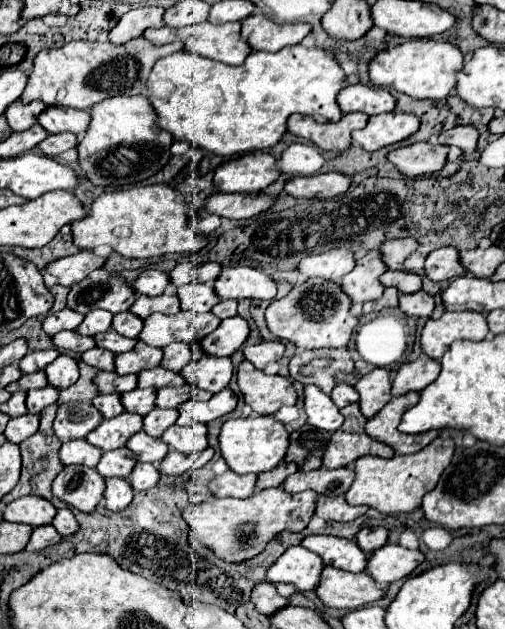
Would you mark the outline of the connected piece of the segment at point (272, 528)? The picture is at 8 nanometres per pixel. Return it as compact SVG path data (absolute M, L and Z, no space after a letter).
M279 486L279 488L267 488L255 492L245 500L221 498L221 500L209 500L201 504L189 504L183 510L183 520L187 522L189 528L189 544L191 548L195 546L209 548L217 558L225 562L251 560L265 550L271 538L279 536L281 532L305 530L315 510L315 498L317 494L313 494L311 490L299 494L287 494Z

